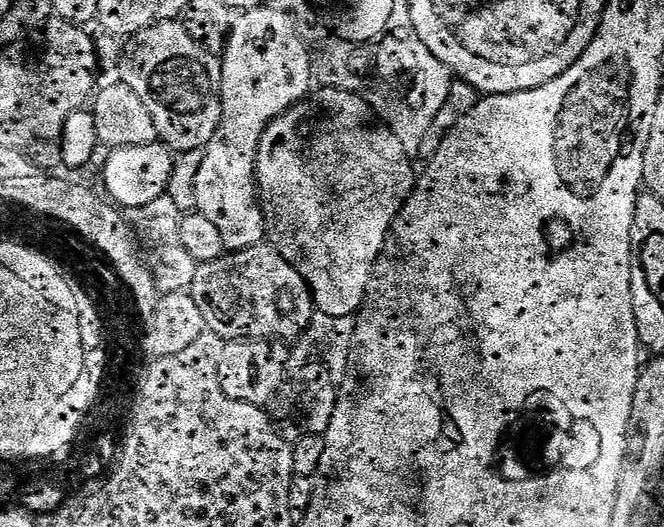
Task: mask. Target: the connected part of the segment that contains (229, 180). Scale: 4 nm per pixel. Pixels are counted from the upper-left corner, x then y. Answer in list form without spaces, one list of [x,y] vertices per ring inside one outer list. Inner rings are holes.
[[[265,6],[262,8],[249,8],[241,11],[232,21],[232,33],[228,35],[228,44],[224,48],[224,54],[220,62],[222,66],[222,82],[220,83],[220,93],[222,94],[222,122],[214,134],[214,138],[210,138],[210,142],[203,149],[201,165],[198,168],[197,178],[193,182],[193,194],[196,196],[195,211],[200,213],[207,221],[214,222],[220,233],[223,249],[239,250],[242,248],[253,248],[256,244],[265,243],[264,215],[262,214],[262,206],[260,205],[260,193],[256,186],[256,159],[258,158],[258,149],[262,146],[262,134],[272,125],[272,121],[278,119],[289,108],[300,103],[301,100],[309,95],[308,87],[312,84],[311,59],[313,60],[313,57],[310,55],[310,49],[301,40],[296,21],[288,15],[283,7],[277,6],[277,8],[271,8],[271,6]]]

